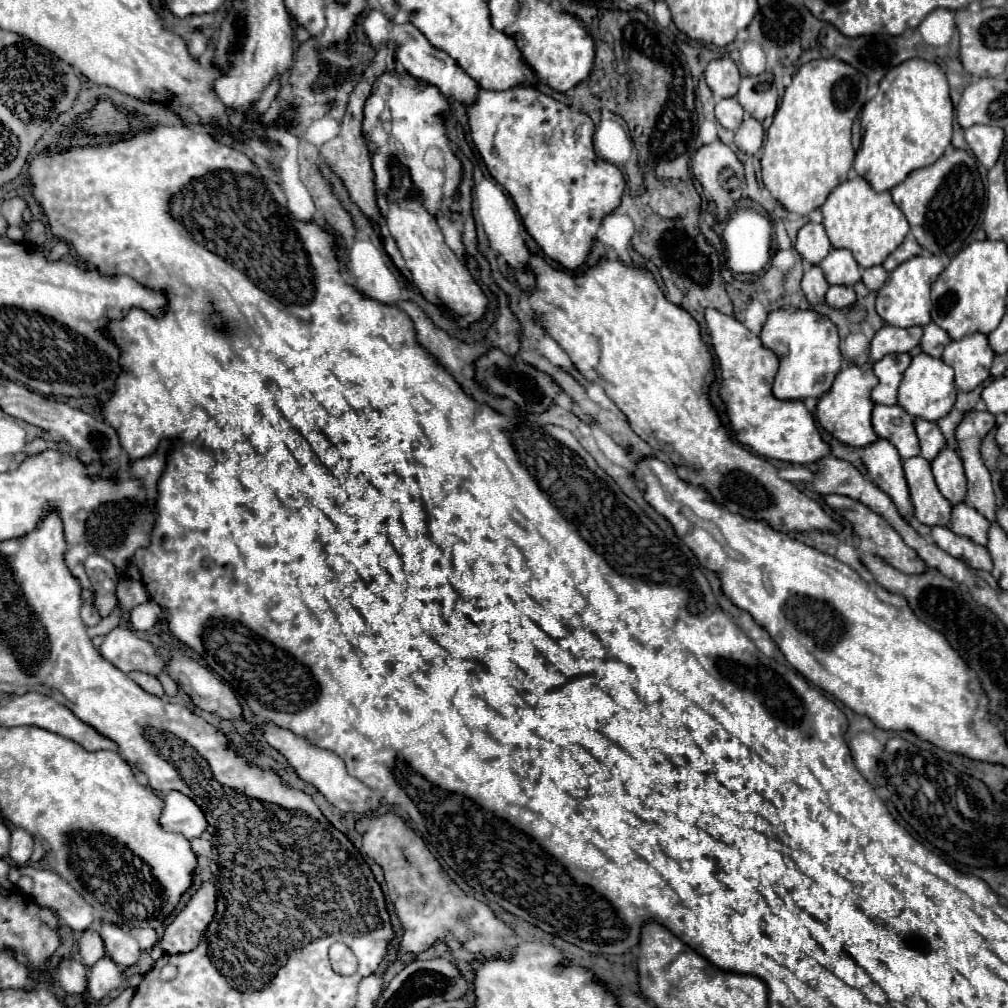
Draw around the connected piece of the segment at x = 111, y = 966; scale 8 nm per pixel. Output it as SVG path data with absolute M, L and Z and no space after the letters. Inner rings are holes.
M101 957L91 969L89 969L89 993L93 999L101 999L105 997L111 989L117 989L123 983L123 975L119 971L119 967L115 965L115 961L111 961L111 957Z

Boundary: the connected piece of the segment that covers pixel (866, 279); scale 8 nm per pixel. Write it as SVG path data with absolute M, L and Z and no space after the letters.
M875 265L863 271L863 283L867 285L869 291L879 291L885 281L887 281L887 271L881 265Z

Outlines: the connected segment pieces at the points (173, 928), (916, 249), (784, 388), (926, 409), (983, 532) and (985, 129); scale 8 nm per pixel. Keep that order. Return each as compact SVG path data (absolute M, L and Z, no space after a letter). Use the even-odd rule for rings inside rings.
M203 881L201 887L191 895L187 905L169 923L159 941L159 947L169 955L195 949L209 921L213 919L213 913L215 913L215 887L213 883Z
M907 235L905 241L885 259L883 267L885 267L887 271L893 271L899 263L903 263L903 261L907 261L907 259L911 259L911 257L917 257L917 255L925 255L925 251L923 251L923 247L915 241L915 237Z
M785 311L769 313L761 333L761 343L771 349L779 359L779 369L773 379L773 395L781 401L821 399L833 385L835 375L841 371L839 335L835 325L815 311Z
M919 353L917 357L913 357L911 365L907 367L901 379L901 385L897 391L897 405L915 419L939 421L951 411L955 403L955 395L957 395L957 389L953 381L953 369L945 365L941 359L933 359L925 353Z
M961 503L961 505L953 507L953 513L951 513L951 531L955 535L967 537L973 543L985 547L987 545L989 525L991 523L981 513L977 513L971 505Z
M973 125L965 131L969 149L985 169L991 169L991 165L995 165L1003 147L1003 137L1003 129L991 125Z

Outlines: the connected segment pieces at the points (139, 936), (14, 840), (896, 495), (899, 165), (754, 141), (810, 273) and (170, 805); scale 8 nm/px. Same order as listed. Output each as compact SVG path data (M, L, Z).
M131 929L131 935L139 941L141 951L149 951L157 943L157 935L153 929Z
M15 829L11 833L9 857L15 865L25 865L33 853L33 837L25 829Z
M877 439L875 443L871 443L863 449L861 459L867 469L869 479L883 493L887 493L891 497L891 501L895 503L895 507L903 515L903 519L911 519L913 507L911 507L909 489L907 489L907 481L905 481L903 467L901 467L901 457L899 457L897 449L889 441Z
M909 59L889 69L879 91L861 111L861 147L855 155L855 171L877 193L891 191L911 171L933 165L951 143L953 103L945 73L937 63Z
M745 117L739 131L735 133L735 145L745 153L745 155L755 155L763 143L763 127L759 121L753 117Z
M813 265L813 267L807 267L803 281L801 281L801 287L803 287L803 293L809 301L809 305L817 305L817 303L825 301L825 293L829 289L829 283L825 281L821 267Z
M171 791L163 797L163 813L159 823L169 833L181 833L187 839L201 837L207 829L207 821L203 811L183 793Z

